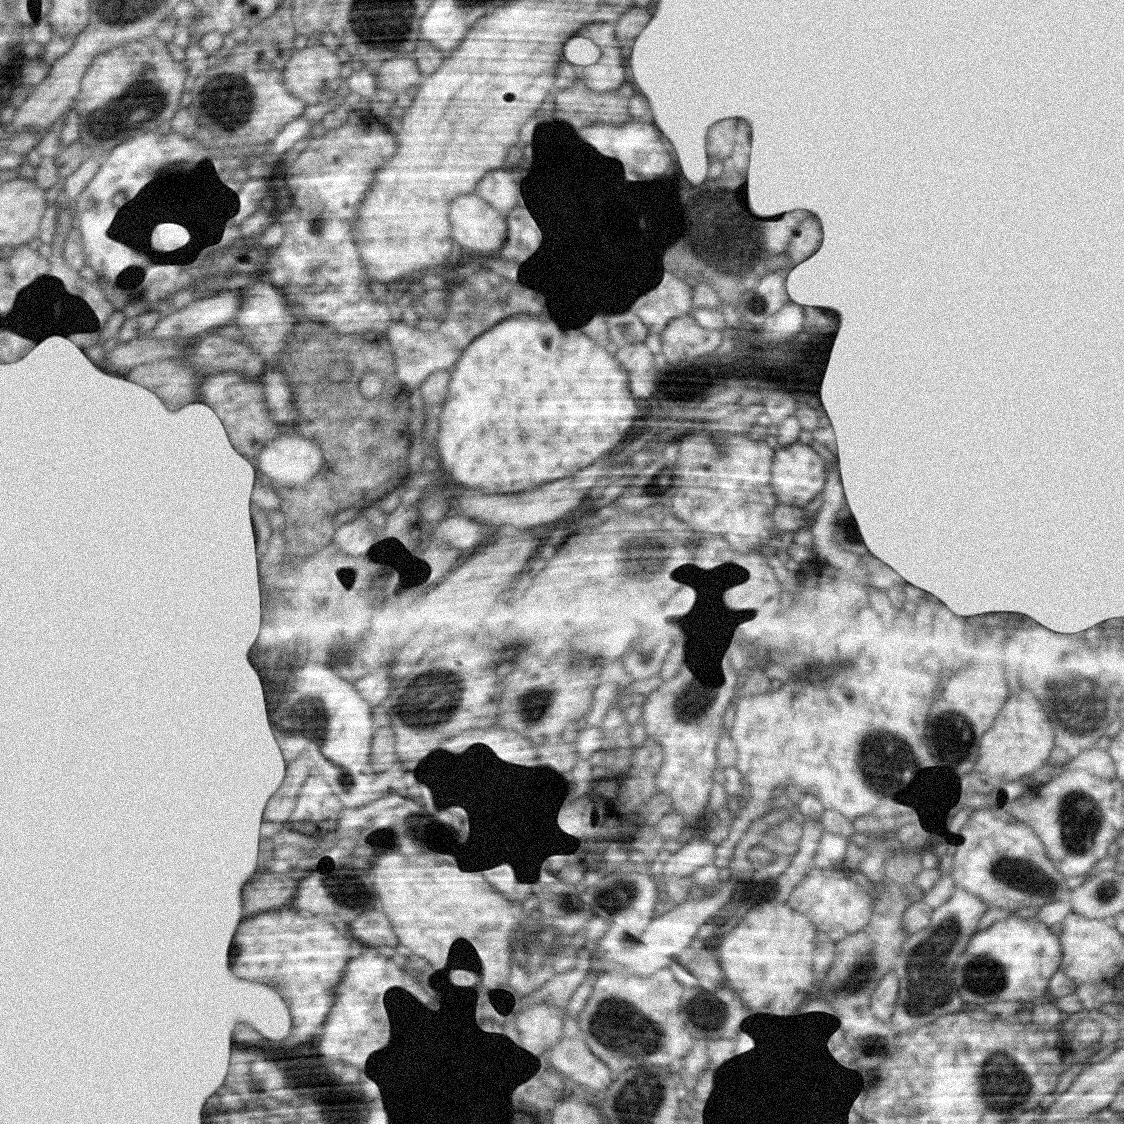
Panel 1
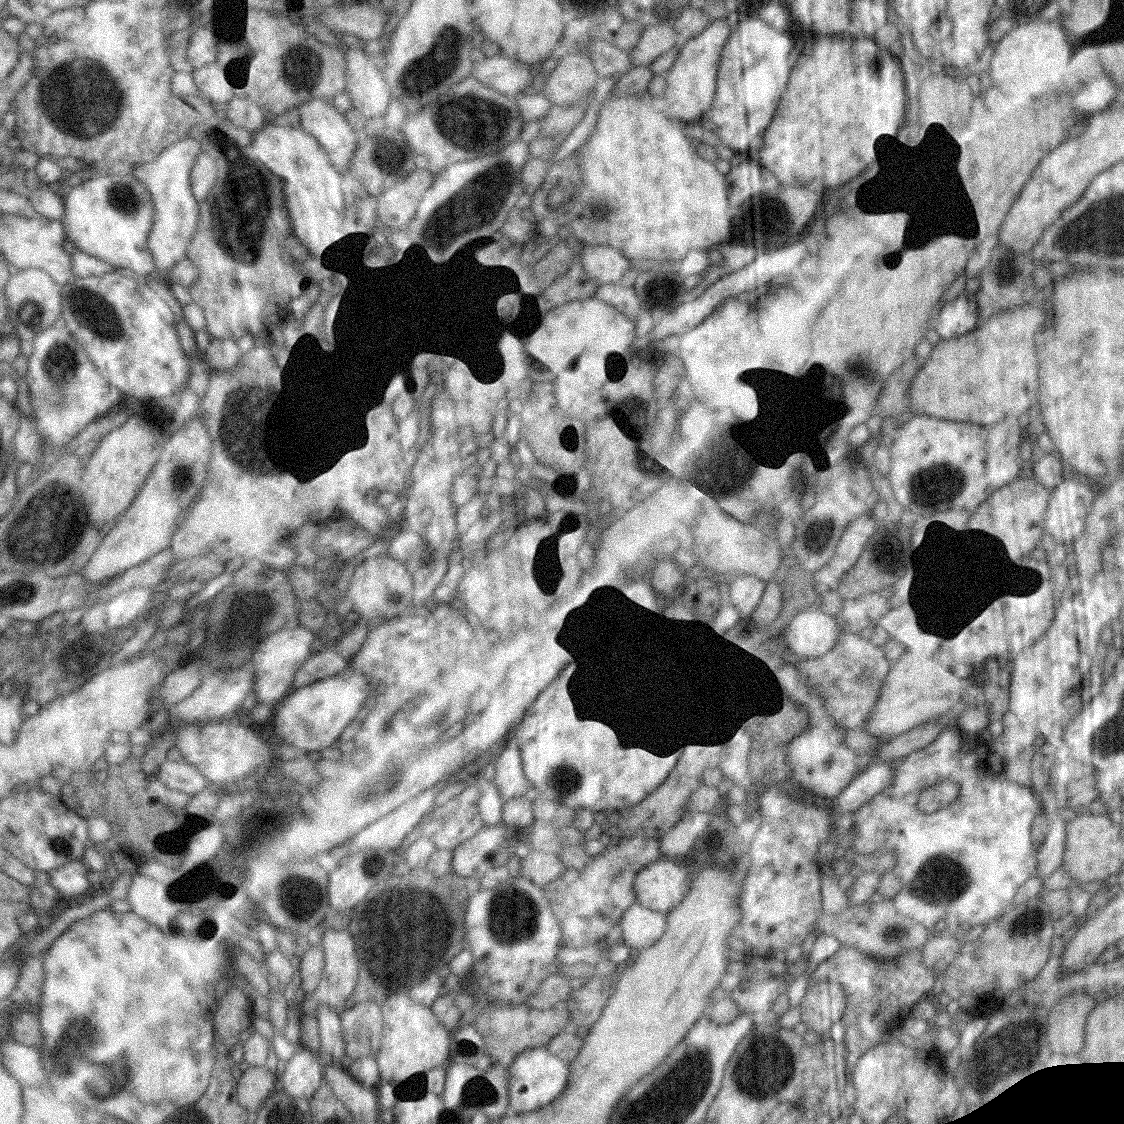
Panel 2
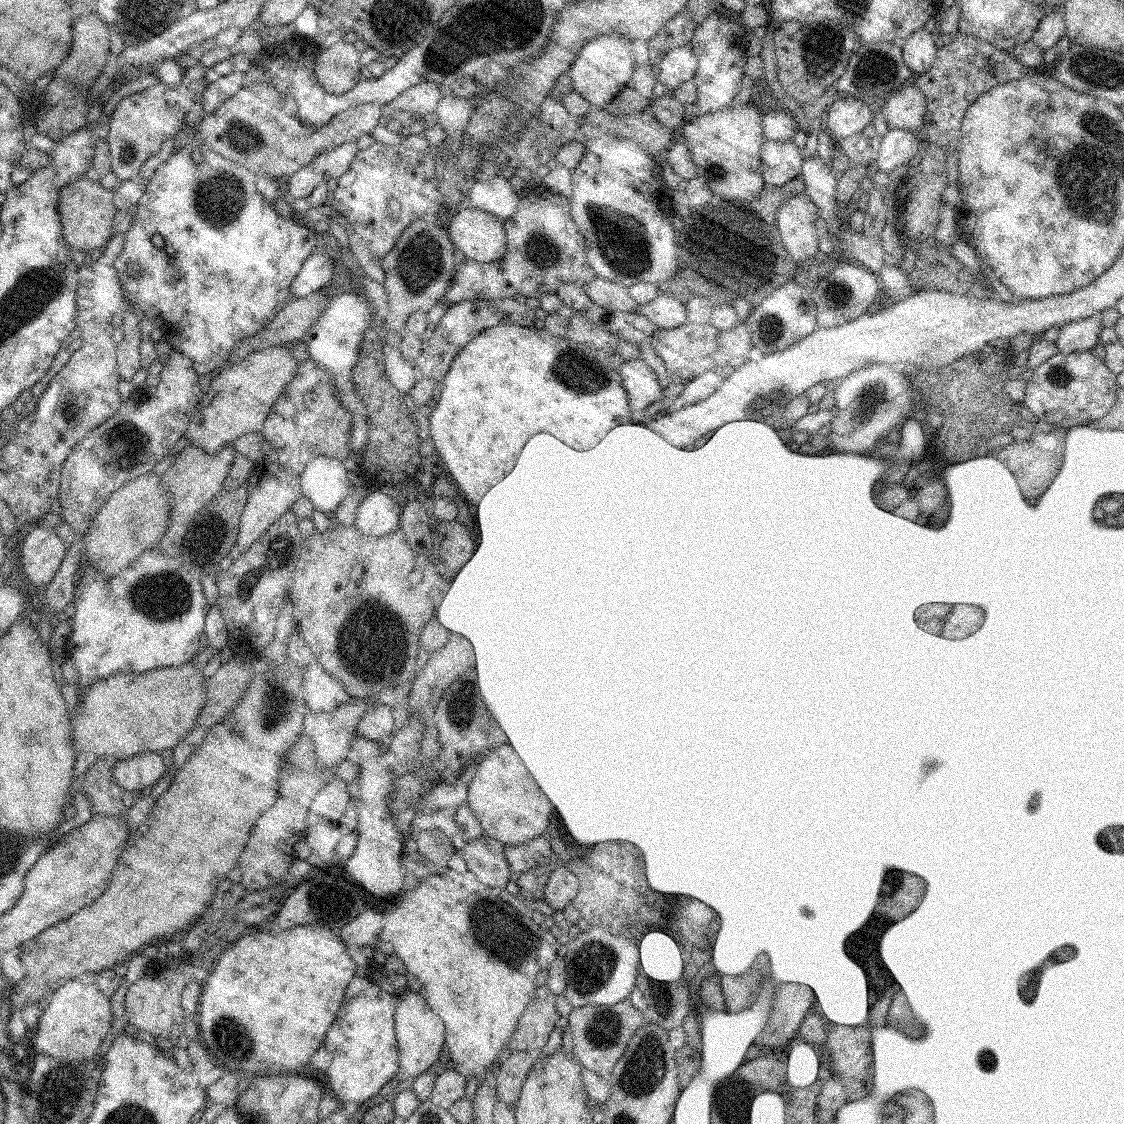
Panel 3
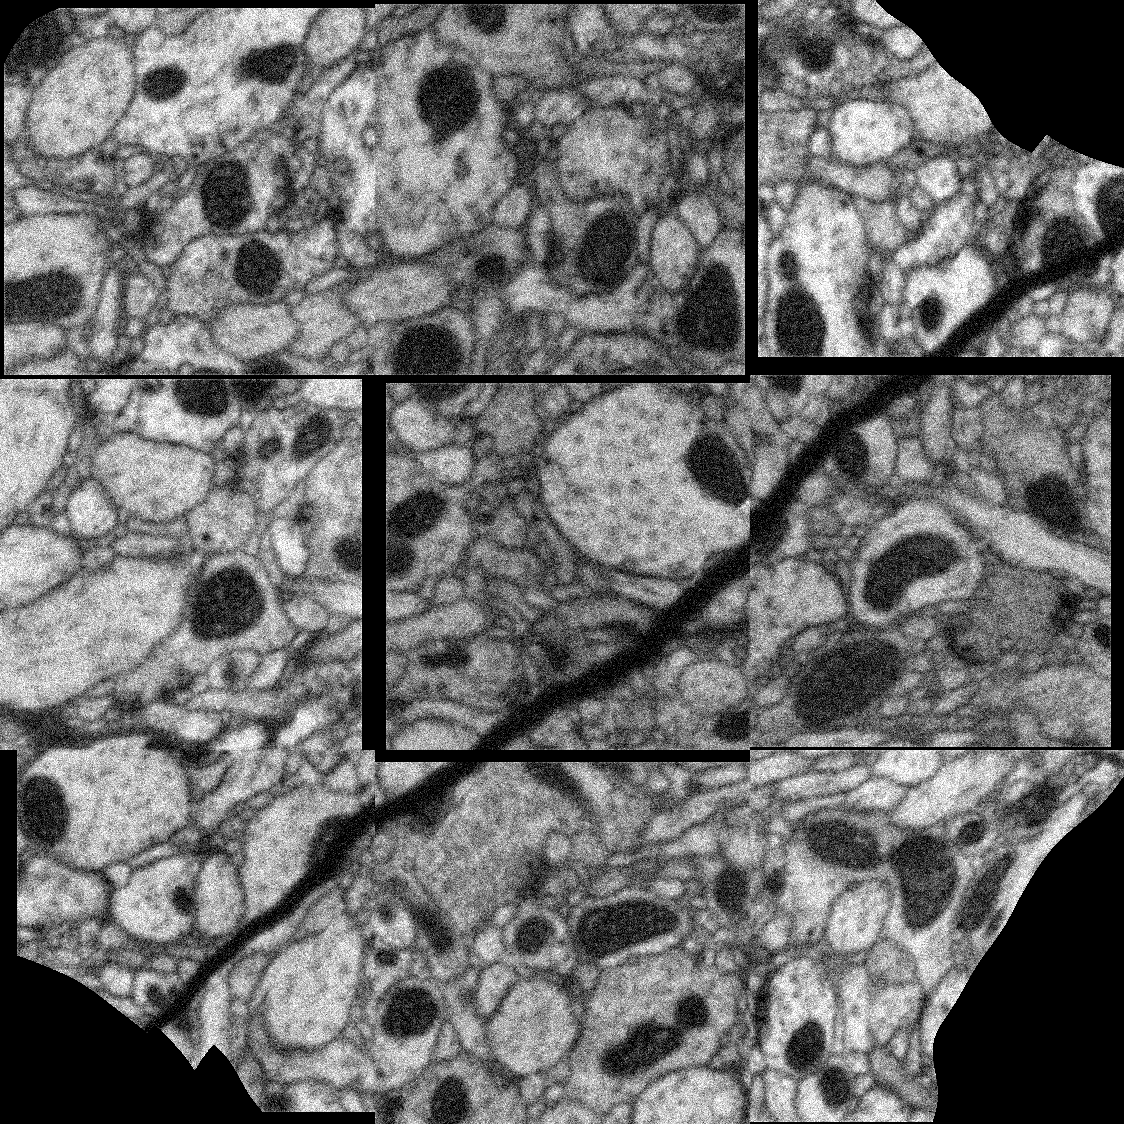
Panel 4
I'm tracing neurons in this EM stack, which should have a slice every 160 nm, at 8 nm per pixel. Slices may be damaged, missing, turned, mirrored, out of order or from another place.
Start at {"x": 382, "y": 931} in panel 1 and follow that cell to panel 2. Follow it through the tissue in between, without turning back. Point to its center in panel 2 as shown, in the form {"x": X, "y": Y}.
{"x": 744, "y": 181}

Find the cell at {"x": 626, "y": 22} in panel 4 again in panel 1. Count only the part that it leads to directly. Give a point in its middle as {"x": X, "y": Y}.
{"x": 313, "y": 74}

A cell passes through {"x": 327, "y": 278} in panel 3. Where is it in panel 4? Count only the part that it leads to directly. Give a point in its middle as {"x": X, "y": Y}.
{"x": 512, "y": 210}

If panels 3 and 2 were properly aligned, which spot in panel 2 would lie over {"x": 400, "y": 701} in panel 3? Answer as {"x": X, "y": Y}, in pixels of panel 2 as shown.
{"x": 684, "y": 428}

